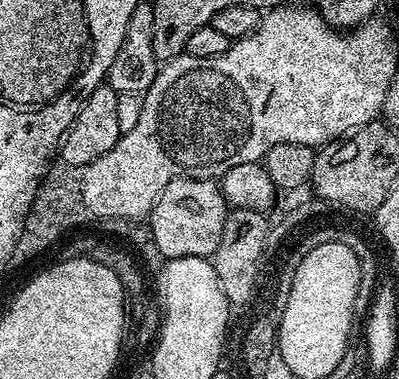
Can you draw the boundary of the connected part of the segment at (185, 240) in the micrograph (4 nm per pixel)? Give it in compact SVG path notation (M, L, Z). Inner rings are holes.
M171 180L162 190L150 213L150 233L158 250L168 260L183 256L211 258L222 238L229 211L230 205L216 180Z

